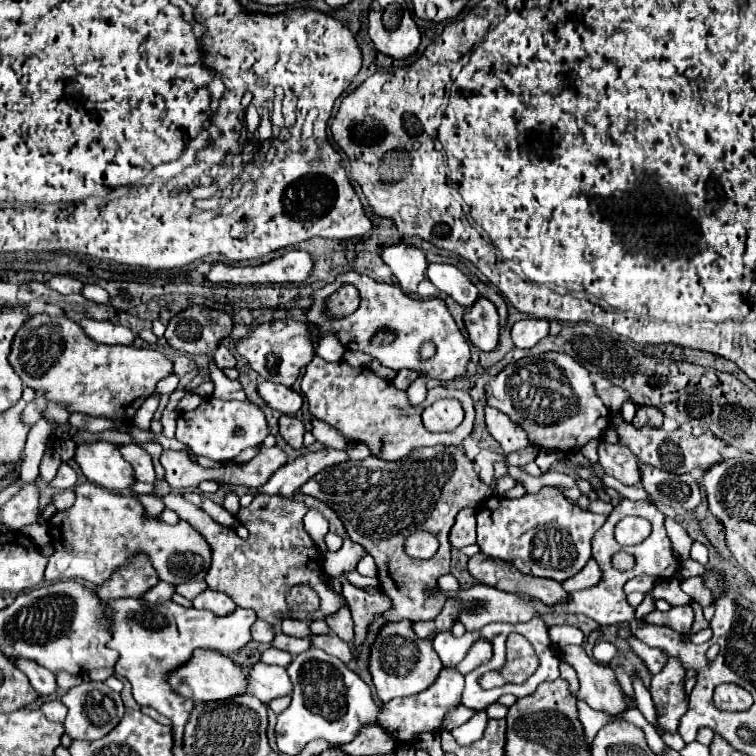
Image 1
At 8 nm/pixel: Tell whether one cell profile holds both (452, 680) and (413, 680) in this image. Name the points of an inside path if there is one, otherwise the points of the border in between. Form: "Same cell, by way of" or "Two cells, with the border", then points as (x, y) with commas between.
Two cells, with the border (381, 704), (390, 702), (395, 698), (414, 696), (424, 692), (427, 688), (431, 687), (431, 684), (435, 683), (441, 670), (444, 668)

